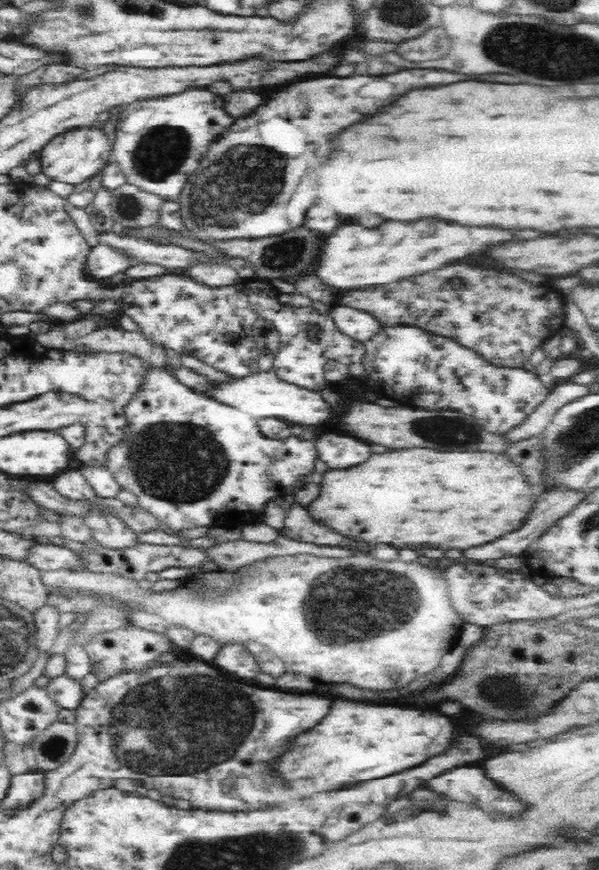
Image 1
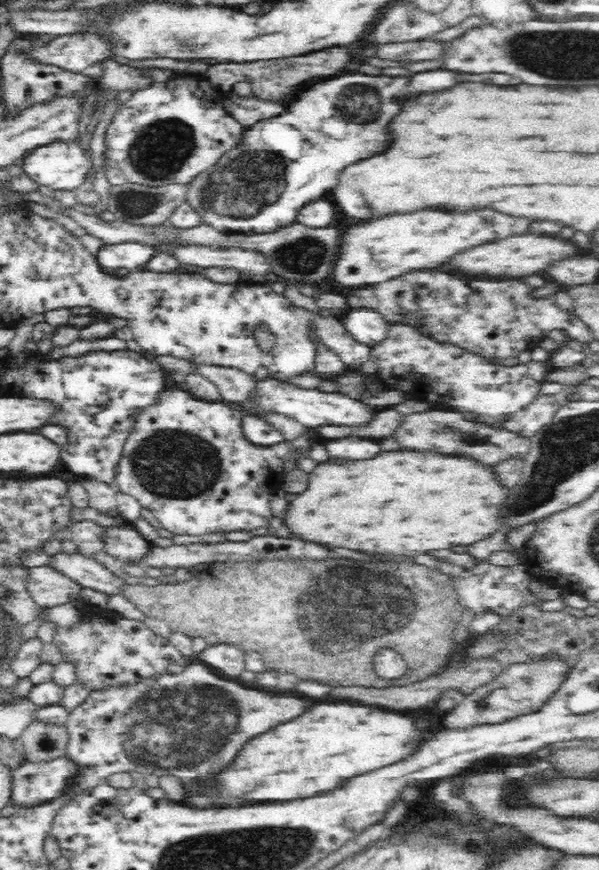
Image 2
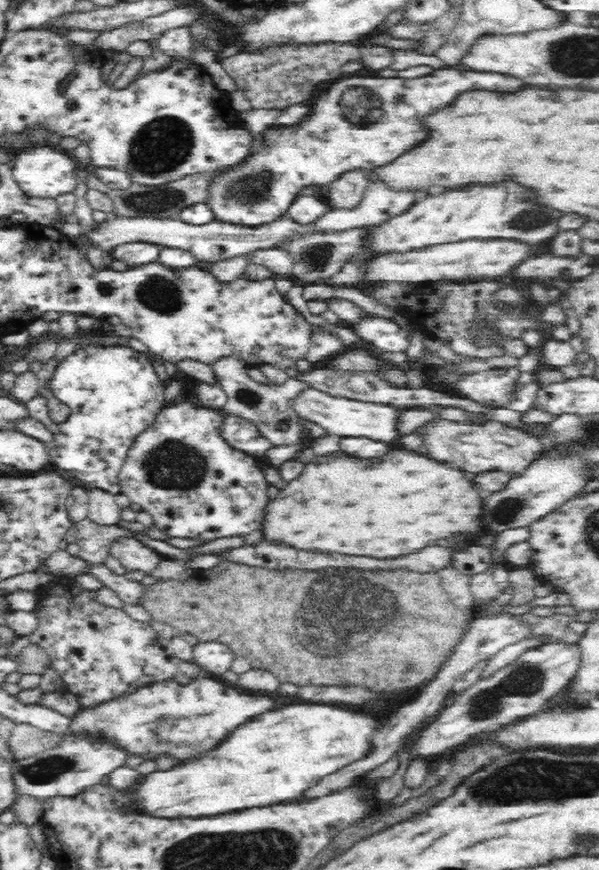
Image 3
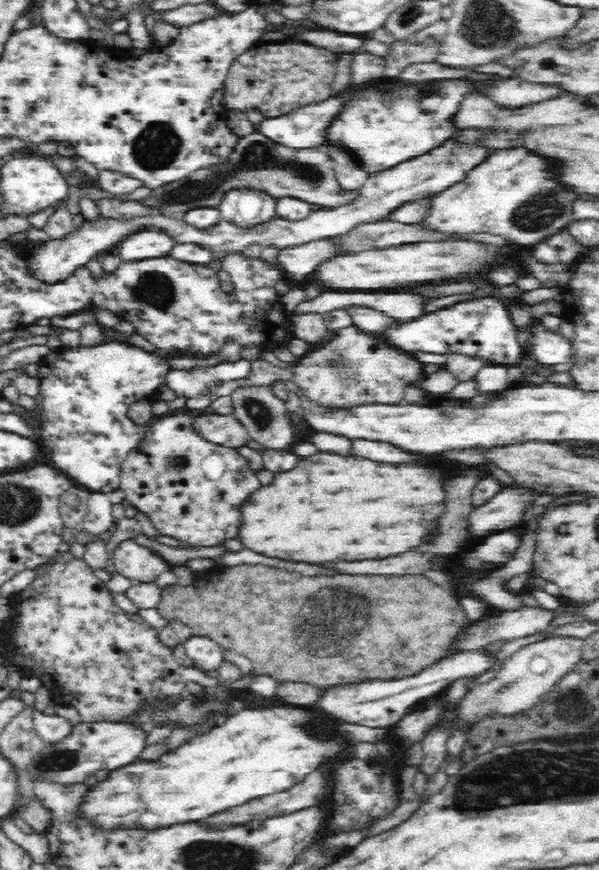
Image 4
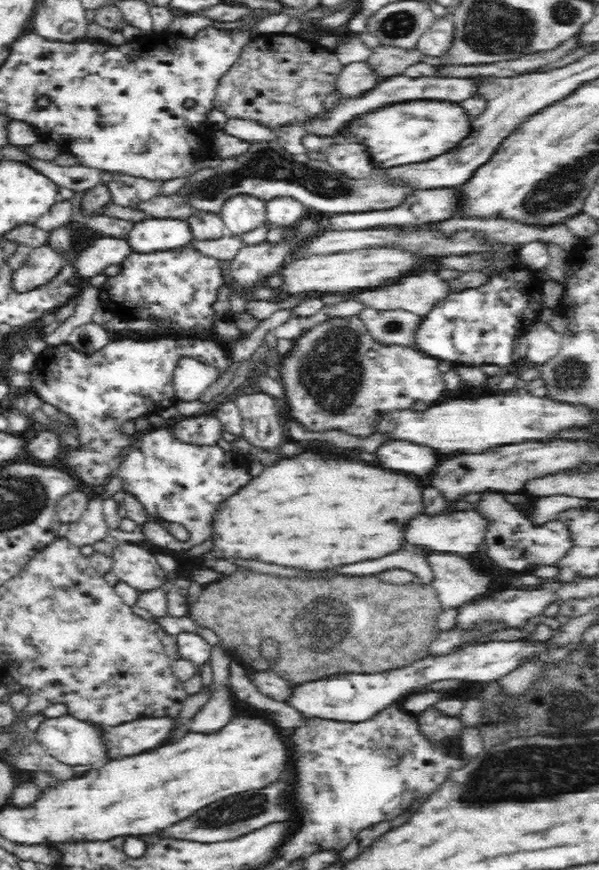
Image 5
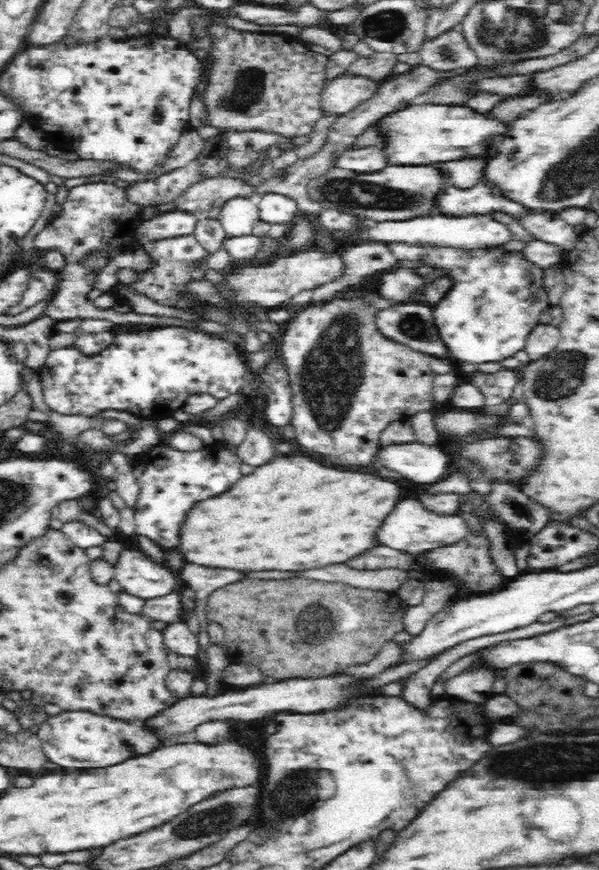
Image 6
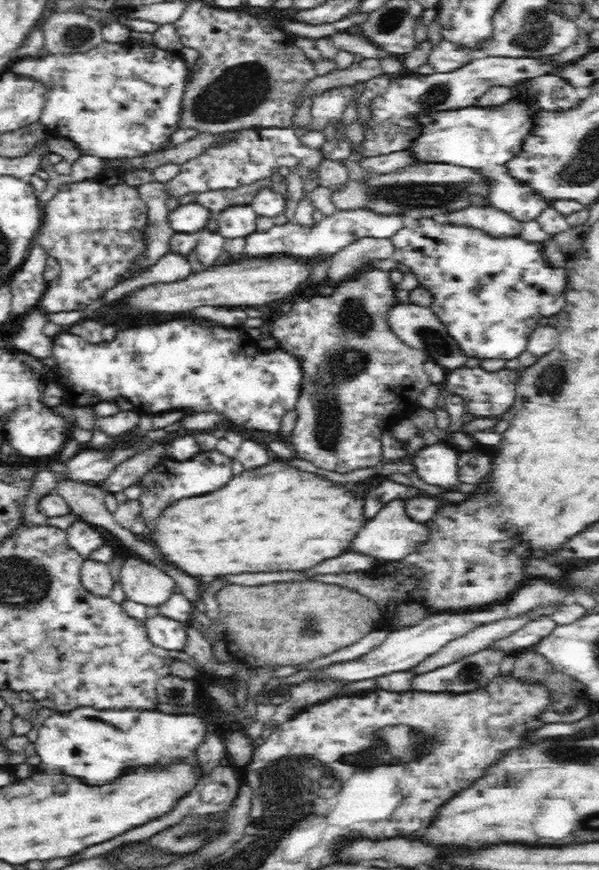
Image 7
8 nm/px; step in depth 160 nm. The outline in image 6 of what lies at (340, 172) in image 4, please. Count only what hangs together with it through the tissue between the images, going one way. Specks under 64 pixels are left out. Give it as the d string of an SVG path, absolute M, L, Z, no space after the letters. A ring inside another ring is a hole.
M376 145L346 149L335 161L336 167L351 170L357 174L376 172L382 170L386 165L383 150Z

